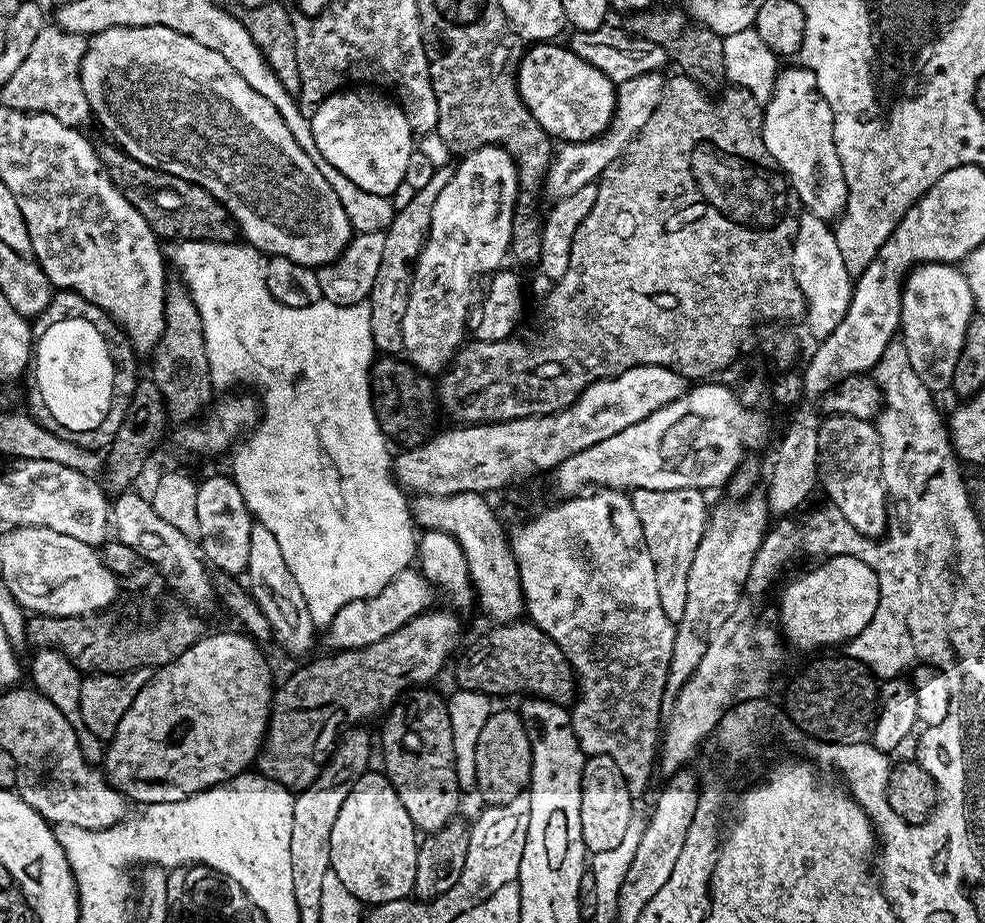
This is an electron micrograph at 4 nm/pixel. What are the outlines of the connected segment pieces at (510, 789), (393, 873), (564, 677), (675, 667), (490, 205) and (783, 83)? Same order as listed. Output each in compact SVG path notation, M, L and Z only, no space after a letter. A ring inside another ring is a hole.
M493 711L488 717L486 726L482 726L482 734L478 734L478 746L474 750L474 770L476 771L475 791L480 791L480 796L488 806L509 804L514 798L518 798L520 792L529 787L532 779L532 747L530 738L524 729L524 723L520 721L519 711L500 712Z
M369 770L354 782L338 818L334 818L334 830L330 830L330 862L332 871L338 874L342 886L354 894L361 902L383 902L386 900L406 900L413 895L412 887L416 881L416 863L418 862L418 829L402 806L402 800L388 781L383 771Z
M515 620L491 627L478 648L468 653L456 668L456 686L461 691L482 693L495 698L498 694L516 694L523 689L529 695L571 705L578 684L572 664L549 636L531 621Z
M753 491L732 503L720 504L717 508L715 505L711 509L702 542L698 542L698 550L694 550L694 562L690 562L690 574L686 578L686 610L682 610L682 618L675 621L674 650L664 687L664 699L668 702L675 700L680 688L694 674L708 644L713 642L715 632L723 629L741 607L740 595L741 598L745 595L747 574L770 528L768 497L763 491Z
M491 144L469 152L459 163L442 194L438 194L438 202L434 202L428 237L416 259L406 314L402 314L402 352L408 364L419 373L440 374L452 363L453 356L465 343L464 327L468 324L480 279L491 277L505 263L503 260L509 259L512 247L512 222L518 215L516 192L520 185L516 161L509 152Z
M803 66L786 67L777 75L773 94L764 104L762 134L766 150L778 162L790 181L791 191L805 204L811 215L835 221L848 200L848 187L834 142L834 114L828 101L818 95L816 79Z

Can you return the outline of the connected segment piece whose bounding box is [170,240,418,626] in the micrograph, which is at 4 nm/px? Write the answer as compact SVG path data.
M181 240L175 245L176 248L170 252L170 264L177 268L179 279L187 284L189 292L192 294L192 300L198 306L198 314L202 318L202 334L206 342L206 358L210 362L210 378L212 379L213 389L220 390L220 388L228 388L224 390L232 390L235 384L249 384L252 388L260 388L258 391L258 403L262 409L262 415L255 428L247 433L246 438L241 439L235 445L232 456L232 470L230 476L236 481L238 490L241 491L242 498L245 500L245 506L251 515L254 517L255 523L266 526L266 530L270 530L270 534L274 534L274 538L278 540L278 547L282 550L282 558L286 558L286 566L290 566L290 574L294 574L294 582L298 582L299 588L302 590L302 598L306 598L306 607L310 610L310 618L314 618L314 622L318 626L326 626L334 618L334 614L338 614L338 610L342 610L342 606L346 606L346 602L354 602L362 598L370 598L377 596L382 590L382 586L386 586L386 582L390 582L402 571L403 568L409 567L417 559L417 541L418 532L414 527L413 516L410 511L410 500L407 495L401 490L400 486L394 481L394 456L393 453L388 453L389 441L380 432L378 418L375 417L375 406L373 404L372 381L370 373L374 363L374 349L372 346L372 335L370 334L370 306L363 302L356 305L338 306L332 305L331 302L321 299L318 304L311 304L310 306L302 306L295 308L294 306L282 306L282 302L275 300L270 294L270 290L266 286L266 278L264 277L265 261L262 259L261 253L257 252L255 248L249 246L244 242L229 242L227 244L218 244L211 240Z

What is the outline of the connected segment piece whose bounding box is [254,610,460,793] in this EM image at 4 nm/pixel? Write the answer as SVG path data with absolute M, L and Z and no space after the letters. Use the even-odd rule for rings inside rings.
M425 610L382 642L346 652L333 651L304 664L272 694L272 713L260 746L255 771L298 793L314 782L324 767L326 751L335 749L341 735L340 720L356 726L387 713L413 686L428 686L444 668L460 636L460 620L452 612Z

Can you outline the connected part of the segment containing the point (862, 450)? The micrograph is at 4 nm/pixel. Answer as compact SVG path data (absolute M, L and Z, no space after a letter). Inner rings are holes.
M825 416L818 430L818 484L829 496L830 504L842 512L847 522L864 537L880 538L888 527L888 504L882 478L882 450L880 433L872 420L856 420L849 416Z

